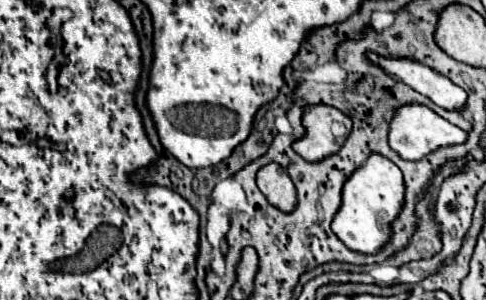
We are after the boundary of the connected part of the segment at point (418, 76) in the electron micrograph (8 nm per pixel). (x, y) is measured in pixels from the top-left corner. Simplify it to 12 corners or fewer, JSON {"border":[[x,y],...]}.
{"border":[[367,51],[391,79],[407,83],[439,107],[461,111],[467,93],[409,57]]}

